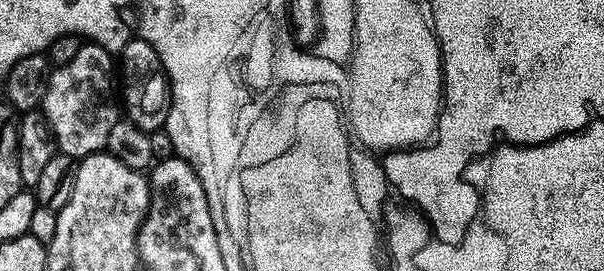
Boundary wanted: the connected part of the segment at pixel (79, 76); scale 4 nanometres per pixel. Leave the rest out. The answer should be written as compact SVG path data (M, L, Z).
M82 43L71 62L58 64L45 82L40 111L51 126L57 147L66 156L84 158L105 148L111 126L119 118L119 92L115 87L115 60L99 44Z

